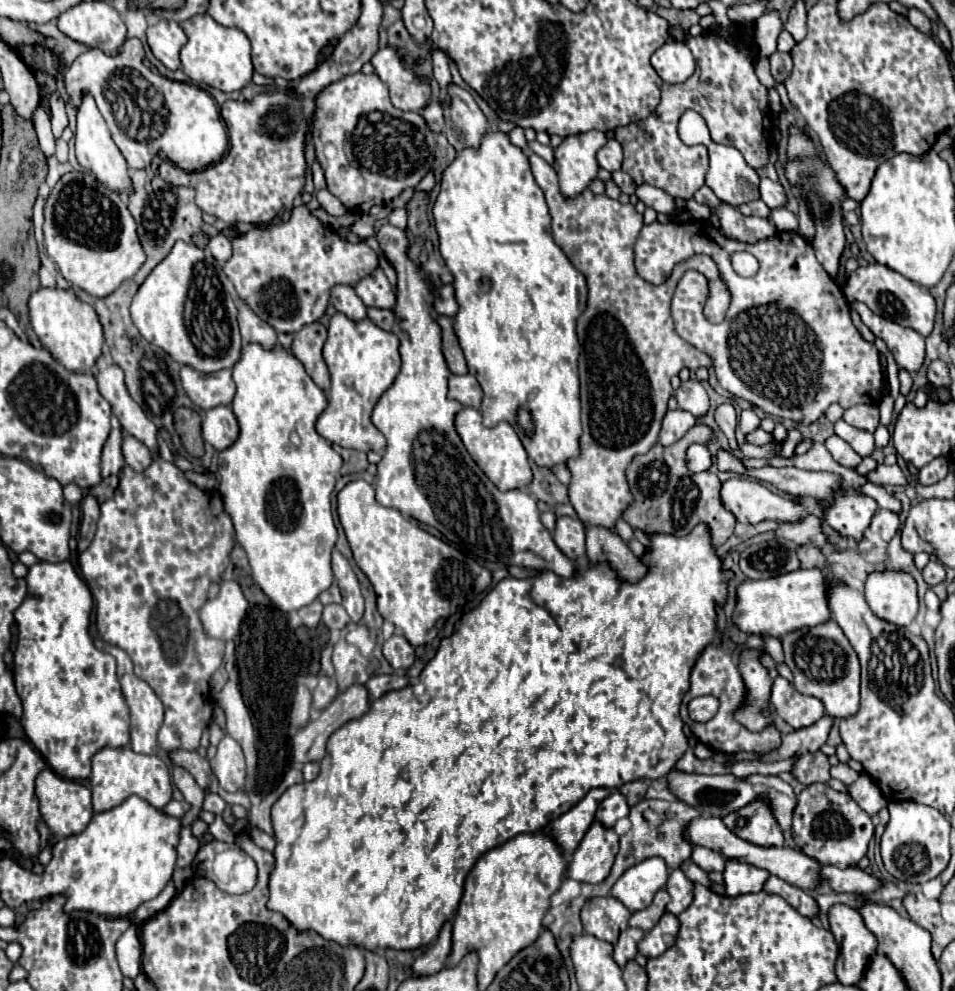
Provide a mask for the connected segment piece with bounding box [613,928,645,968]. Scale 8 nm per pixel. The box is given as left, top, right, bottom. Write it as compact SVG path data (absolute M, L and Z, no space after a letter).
M627 928L625 932L621 932L619 942L615 944L615 962L623 968L629 960L635 958L637 954L637 944L641 942L641 938L645 936L645 932L641 928Z

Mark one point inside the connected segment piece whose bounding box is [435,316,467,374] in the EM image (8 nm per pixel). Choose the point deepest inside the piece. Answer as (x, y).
(455, 360)

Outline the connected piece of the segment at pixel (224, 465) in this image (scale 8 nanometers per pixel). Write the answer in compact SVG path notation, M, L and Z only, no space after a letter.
M247 344L241 360L233 366L233 380L237 392L231 408L241 432L235 444L219 452L219 494L235 526L235 538L247 552L253 582L281 612L293 612L317 600L333 584L331 550L337 542L337 528L331 514L331 492L343 458L315 430L315 422L327 406L325 392L311 380L291 352L281 346L265 350L259 344Z

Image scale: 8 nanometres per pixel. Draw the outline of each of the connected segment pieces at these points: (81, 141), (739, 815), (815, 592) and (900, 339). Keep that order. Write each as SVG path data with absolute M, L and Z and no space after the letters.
M91 96L83 98L81 108L77 110L77 130L75 130L75 154L77 162L83 166L87 174L91 174L97 182L105 184L113 192L123 192L123 194L133 194L133 184L129 176L129 168L125 158L121 156L119 148L113 144L111 134L107 130L107 124L101 116L101 112L95 106L95 100Z
M751 802L745 808L727 814L723 822L741 840L749 840L751 844L765 848L783 846L783 832L767 802Z
M819 568L795 570L767 580L745 580L737 588L737 606L733 622L739 630L747 634L763 636L783 636L799 628L813 628L831 620L829 602L827 602L827 582L825 574Z
M853 302L851 308L857 310L863 324L877 338L881 338L887 344L889 352L893 354L893 358L897 360L897 364L901 368L905 368L911 374L919 372L919 368L923 366L923 360L925 360L925 338L919 332L915 332L911 328L903 328L895 322L889 322L877 314L873 314L861 302Z

